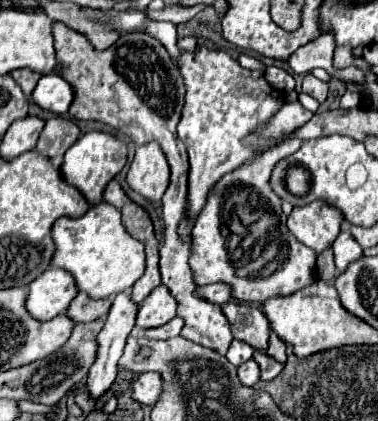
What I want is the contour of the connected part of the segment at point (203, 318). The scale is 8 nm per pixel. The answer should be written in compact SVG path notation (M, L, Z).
M54 22L52 32L54 32L54 42L56 42L54 44L56 56L60 62L60 74L74 88L74 100L70 104L68 114L78 120L104 122L104 124L116 128L120 134L128 136L136 146L144 146L148 142L158 142L160 148L164 150L166 160L170 164L170 186L162 198L162 204L164 204L162 206L164 246L160 248L162 282L168 286L172 296L178 300L178 316L184 320L182 336L196 344L212 348L220 354L226 354L226 350L232 342L230 324L228 324L226 316L222 316L222 308L218 304L208 304L208 300L194 296L194 292L198 290L198 284L194 284L194 274L190 274L190 264L188 264L192 240L186 240L186 244L182 244L182 240L178 240L178 224L182 224L182 208L186 208L186 172L190 172L186 148L178 140L178 134L176 134L176 126L180 122L180 112L182 112L182 104L184 104L184 92L186 92L186 88L182 84L184 80L178 72L178 66L174 66L168 50L156 38L152 38L150 34L144 34L144 32L128 32L126 36L120 36L114 42L114 46L110 46L106 50L96 50L84 34L78 34L76 30L68 28L64 22Z

